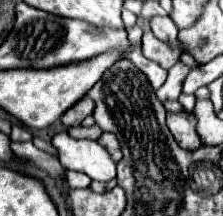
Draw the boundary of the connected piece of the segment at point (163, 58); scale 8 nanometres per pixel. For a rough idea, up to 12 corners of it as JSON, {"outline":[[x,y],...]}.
{"outline":[[143,32],[143,56],[169,70],[181,56],[177,48]]}

